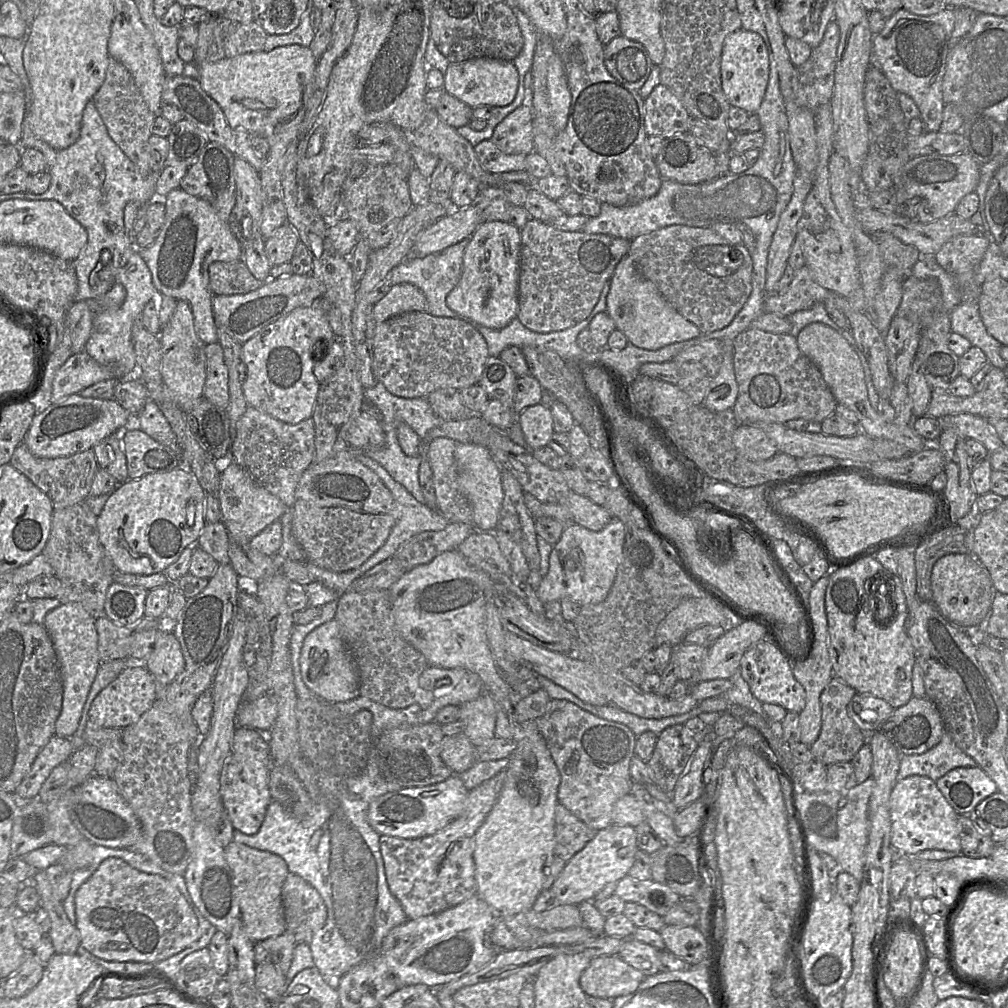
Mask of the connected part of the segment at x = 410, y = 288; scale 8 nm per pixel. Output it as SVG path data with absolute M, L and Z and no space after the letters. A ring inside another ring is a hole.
M397 284L372 308L375 323L409 312L427 312L428 301L412 284Z

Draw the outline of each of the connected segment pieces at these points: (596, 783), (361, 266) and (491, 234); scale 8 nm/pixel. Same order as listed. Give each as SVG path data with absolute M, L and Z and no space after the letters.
M551 699L545 713L535 721L560 772L559 803L595 831L612 825L614 804L630 793L634 783L629 765L637 737L623 724L601 719L559 699Z
M379 164L368 166L366 170L351 185L344 190L342 204L345 215L353 221L359 231L359 240L349 256L352 279L359 283L368 262L370 245L368 237L374 232L387 226L396 219L403 218L414 207L410 198L408 180L403 170L395 164Z
M505 221L483 222L469 237L463 254L462 274L458 284L446 297L447 306L454 312L479 325L501 329L517 317L518 286L520 278L521 232Z

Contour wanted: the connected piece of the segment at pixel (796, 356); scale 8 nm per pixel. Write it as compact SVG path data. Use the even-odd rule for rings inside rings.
M749 328L733 340L738 396L730 414L738 425L786 423L795 418L822 422L838 405L818 367L801 352L796 337Z

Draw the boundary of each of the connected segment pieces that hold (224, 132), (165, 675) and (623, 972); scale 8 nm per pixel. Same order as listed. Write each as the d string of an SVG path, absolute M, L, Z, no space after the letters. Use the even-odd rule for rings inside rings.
M165 75L161 93L162 104L176 106L183 117L203 132L209 142L221 144L234 157L247 161L255 170L260 172L264 160L259 158L249 143L249 133L242 129L235 129L229 125L220 106L201 87L197 78L186 75Z
M161 628L156 647L145 661L145 668L161 685L169 685L184 670L181 647L170 628Z
M618 955L591 959L579 984L587 996L614 1000L633 993L646 976Z

